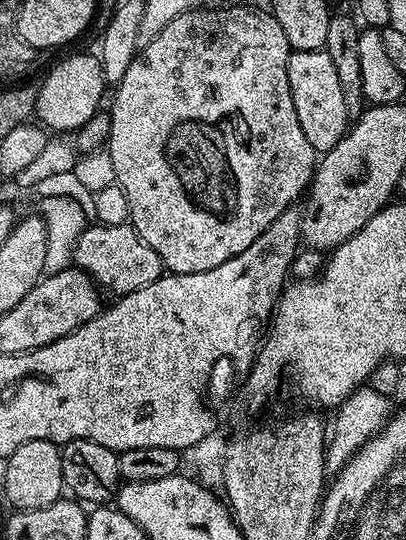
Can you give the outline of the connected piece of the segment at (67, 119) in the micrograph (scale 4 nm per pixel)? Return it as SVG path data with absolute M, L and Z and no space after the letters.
M77 53L74 57L65 57L46 75L45 82L40 82L37 91L36 120L54 134L72 134L81 129L83 123L97 116L102 108L101 96L104 95L105 88L107 82L101 70L100 56L93 54L92 57L89 53Z

